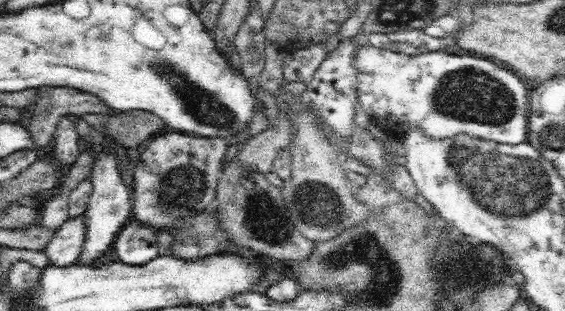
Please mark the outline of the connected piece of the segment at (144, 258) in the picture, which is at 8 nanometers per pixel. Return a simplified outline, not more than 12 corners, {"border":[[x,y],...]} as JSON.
{"border":[[136,219],[117,235],[120,262],[158,257],[157,231]]}

